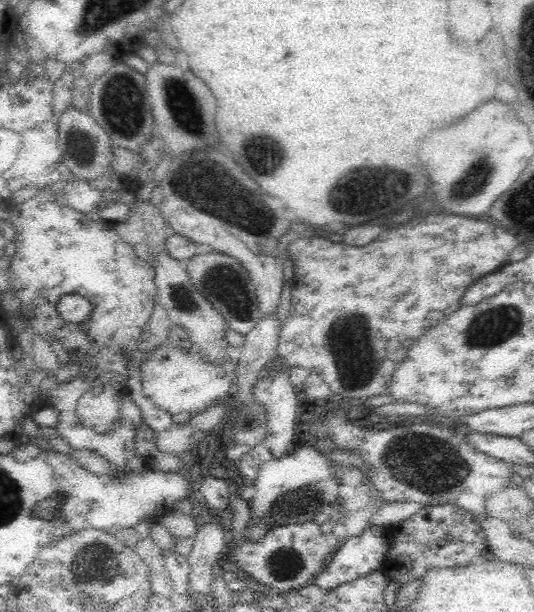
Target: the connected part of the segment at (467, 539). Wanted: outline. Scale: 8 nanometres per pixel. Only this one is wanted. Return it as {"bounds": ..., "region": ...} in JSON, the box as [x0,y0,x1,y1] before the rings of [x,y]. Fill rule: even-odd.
{"bounds":[379,504,487,590],"region":[[[452,504],[422,507],[419,512],[387,530],[387,550],[379,571],[389,579],[390,590],[408,582],[421,581],[431,569],[465,566],[487,556],[486,536],[464,507]]]}

